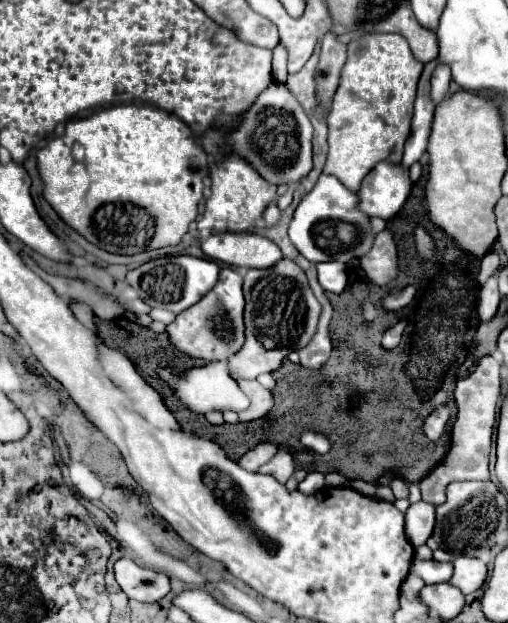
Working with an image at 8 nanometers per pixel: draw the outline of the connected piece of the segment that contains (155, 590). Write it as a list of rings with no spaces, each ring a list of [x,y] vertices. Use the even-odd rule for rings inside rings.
[[[130,557],[118,559],[114,573],[118,585],[130,599],[154,603],[170,593],[170,579],[164,573],[138,567]]]

